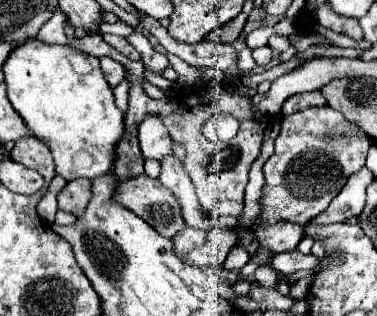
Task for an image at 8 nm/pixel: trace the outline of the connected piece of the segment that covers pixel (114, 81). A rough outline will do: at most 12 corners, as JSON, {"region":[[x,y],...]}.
{"region":[[100,58],[106,82],[116,88],[126,78],[122,64]]}

